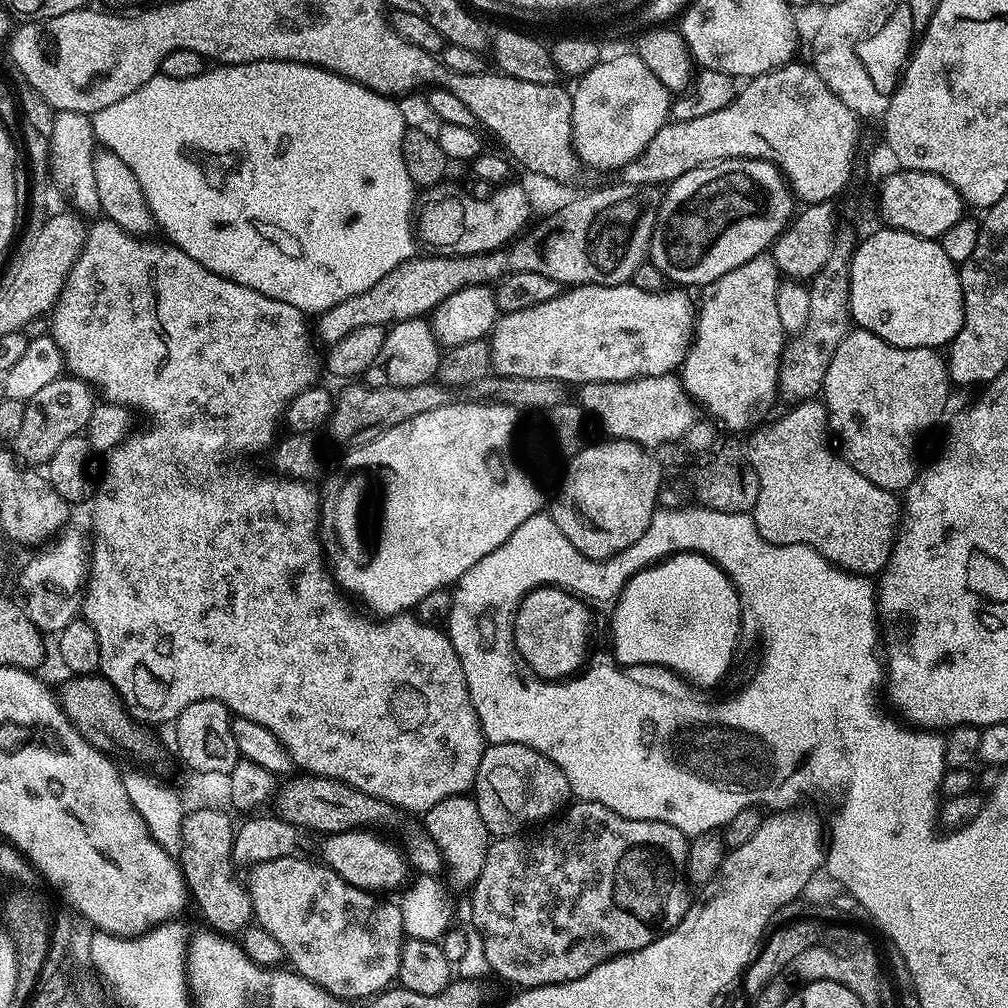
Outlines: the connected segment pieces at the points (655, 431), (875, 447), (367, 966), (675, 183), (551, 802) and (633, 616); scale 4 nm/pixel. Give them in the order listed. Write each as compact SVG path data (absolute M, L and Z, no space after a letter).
M675 375L642 376L639 380L619 380L618 382L586 382L575 389L575 403L584 409L605 428L614 440L629 440L649 450L656 450L659 444L683 441L686 430L698 419L698 408Z
M856 328L849 331L848 337L838 346L838 350L834 350L834 358L830 358L830 370L826 370L826 378L824 379L824 390L822 393L822 403L830 413L830 428L840 439L839 451L842 453L848 465L854 470L858 470L858 474L862 474L862 478L866 478L870 482L874 482L874 486L878 486L887 492L897 494L907 493L908 487L916 481L918 475L918 467L916 468L916 447L920 444L920 435L928 432L940 420L940 415L944 412L944 407L948 404L948 388L950 389L950 381L948 379L948 365L945 357L939 351L931 348L899 348L890 342L886 342L882 338L878 338L874 334L870 334L865 328Z
M300 854L276 858L251 866L246 879L250 912L266 935L288 955L299 975L314 982L341 1002L371 998L385 991L399 977L406 933L399 903L391 904L371 891L347 884L323 862L303 860Z
M718 160L690 170L671 181L663 193L650 262L662 270L665 281L676 283L673 285L712 284L722 274L750 262L750 258L765 255L775 245L793 219L792 200L794 193L784 173L769 160Z
M488 744L482 754L482 762L478 762L474 799L478 806L478 814L482 814L482 822L486 822L489 833L499 838L523 833L555 817L569 803L570 793L566 774L562 774L562 770L558 770L558 766L554 766L554 762L550 762L550 758L546 758L538 750L521 744Z
M673 553L644 568L615 601L613 659L624 668L662 666L710 688L726 674L736 650L744 607L732 580L700 553Z

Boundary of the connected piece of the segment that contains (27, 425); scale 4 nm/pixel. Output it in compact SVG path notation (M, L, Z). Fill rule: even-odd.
M62 374L54 382L50 382L50 386L38 390L38 394L34 394L34 398L26 401L26 419L22 422L22 430L18 432L18 438L14 441L16 454L31 465L47 465L54 450L58 450L58 446L62 446L62 442L66 442L66 438L81 435L87 429L92 413L98 405L98 398L92 391L94 391L92 384L86 380L77 380L71 374Z

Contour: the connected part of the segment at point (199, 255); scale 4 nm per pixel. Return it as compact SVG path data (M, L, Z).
M259 60L213 69L213 72L212 69L205 70L198 78L181 80L158 74L150 78L150 82L138 86L134 94L126 94L122 102L114 102L114 106L106 106L106 110L91 113L95 139L134 170L134 178L138 178L142 194L146 194L152 216L162 228L164 226L177 247L206 266L206 270L250 290L258 290L258 294L266 294L278 302L286 302L305 314L322 313L330 306L338 306L338 302L346 302L346 298L354 298L354 294L362 294L362 290L370 290L378 278L386 278L390 270L417 255L414 208L412 212L414 185L406 170L406 158L402 156L406 125L404 112L396 105L395 99L339 72L329 72L327 68L317 68L314 64L296 64L293 60Z

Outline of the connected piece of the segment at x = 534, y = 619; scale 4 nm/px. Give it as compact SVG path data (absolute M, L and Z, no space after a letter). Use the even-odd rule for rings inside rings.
M536 588L524 596L515 618L515 644L526 665L543 680L562 680L583 665L590 626L589 605L563 589Z

